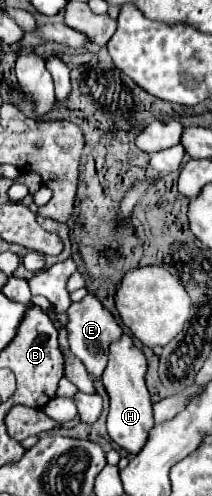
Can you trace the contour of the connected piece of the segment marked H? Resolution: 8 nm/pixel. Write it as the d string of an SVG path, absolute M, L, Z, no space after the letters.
M121 334L119 340L109 344L109 362L101 376L109 398L109 416L107 416L107 432L115 444L125 448L129 454L137 454L139 448L145 446L149 428L153 426L153 408L151 408L151 396L145 386L145 372L147 372L147 360L145 354L133 344L131 336Z

